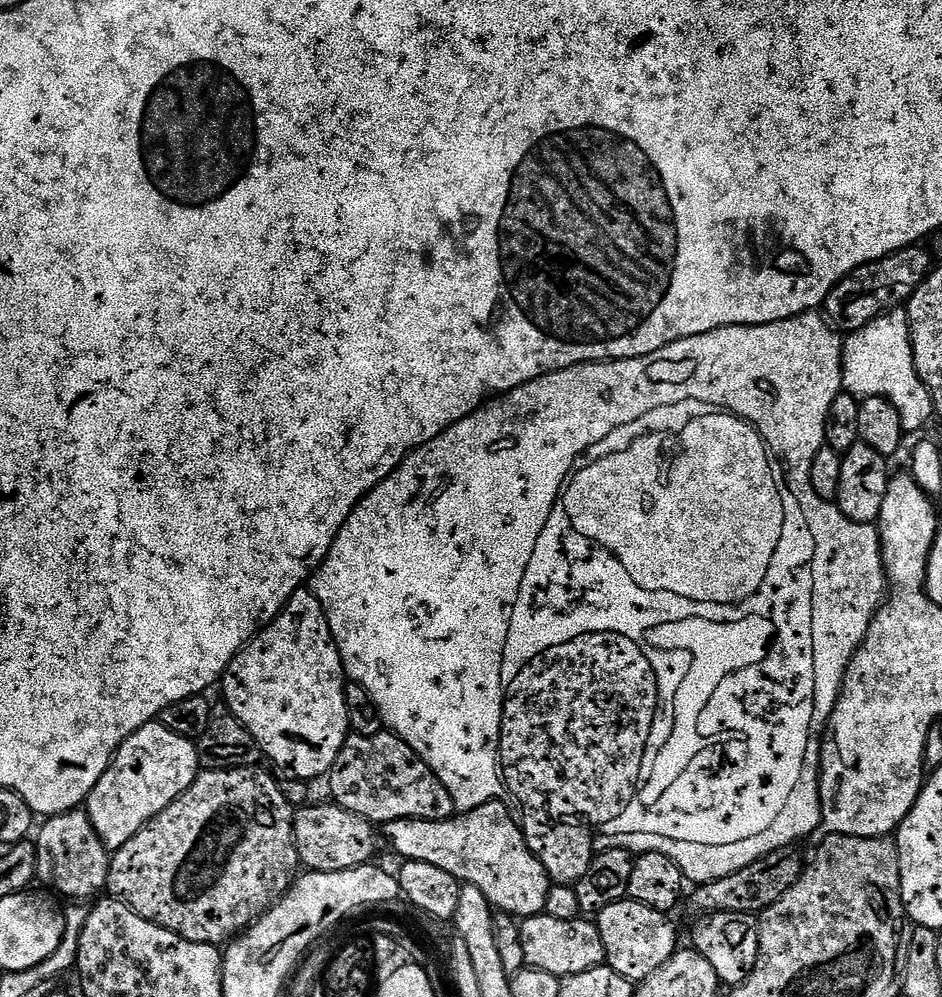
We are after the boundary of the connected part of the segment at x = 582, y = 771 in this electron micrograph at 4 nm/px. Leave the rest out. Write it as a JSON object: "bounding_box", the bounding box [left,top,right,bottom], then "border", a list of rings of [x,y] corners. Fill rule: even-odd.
{"bounding_box":[310,310,886,886],"border":[[[813,310],[813,311],[811,311],[811,312],[803,312],[803,313],[802,313],[802,314],[798,314],[798,315],[797,315],[797,316],[795,316],[795,317],[794,317],[794,318],[786,318],[786,319],[785,319],[785,320],[783,320],[783,321],[782,321],[782,322],[770,322],[770,323],[769,323],[769,324],[735,324],[735,325],[734,325],[734,326],[730,326],[730,327],[729,327],[729,328],[719,328],[719,329],[718,329],[718,330],[710,330],[710,331],[709,331],[709,332],[707,332],[707,333],[706,333],[706,334],[702,334],[702,335],[701,335],[701,336],[691,336],[691,337],[690,337],[690,338],[682,338],[682,339],[681,339],[681,340],[679,340],[679,341],[678,341],[678,342],[674,342],[674,343],[673,343],[673,344],[668,344],[668,345],[666,345],[666,347],[664,347],[664,348],[663,348],[663,349],[662,349],[662,350],[658,350],[658,351],[657,351],[657,352],[655,352],[655,353],[654,353],[654,354],[646,354],[646,355],[645,355],[645,356],[639,356],[639,357],[638,357],[638,358],[634,358],[634,359],[633,359],[633,360],[602,360],[602,361],[599,361],[599,362],[589,362],[589,363],[586,363],[586,364],[575,364],[575,365],[574,365],[574,366],[570,366],[570,367],[569,367],[569,368],[560,368],[560,369],[558,369],[558,371],[557,371],[557,372],[547,372],[547,373],[546,373],[546,374],[545,374],[545,376],[539,376],[539,377],[538,377],[538,378],[534,378],[534,379],[533,379],[533,380],[531,380],[531,381],[530,381],[530,382],[526,382],[526,383],[525,383],[525,384],[523,384],[523,385],[522,385],[522,386],[518,386],[518,387],[517,387],[517,388],[515,388],[515,389],[514,389],[514,390],[510,390],[510,391],[509,391],[509,392],[505,392],[505,393],[503,393],[503,394],[500,394],[500,395],[497,395],[497,396],[496,396],[496,397],[495,397],[495,398],[492,398],[492,399],[489,399],[489,400],[488,400],[488,401],[487,401],[487,402],[485,402],[485,403],[483,403],[483,404],[481,404],[481,405],[480,405],[480,407],[479,407],[479,408],[477,408],[477,409],[476,409],[476,411],[474,411],[474,412],[471,412],[471,413],[470,413],[470,414],[469,414],[469,416],[467,416],[467,417],[466,417],[466,418],[462,418],[462,419],[461,419],[461,420],[460,420],[460,421],[458,421],[458,422],[457,422],[457,424],[455,424],[455,425],[454,425],[454,426],[450,426],[450,427],[449,427],[449,428],[447,428],[447,430],[445,430],[445,432],[443,432],[443,433],[442,433],[442,434],[438,434],[438,438],[434,438],[434,439],[433,439],[433,440],[431,440],[431,441],[430,441],[430,442],[426,442],[426,443],[425,443],[425,444],[423,444],[423,446],[422,446],[422,447],[420,447],[420,448],[416,448],[416,449],[415,449],[415,450],[414,450],[414,451],[413,451],[413,452],[412,452],[412,453],[410,453],[410,454],[409,454],[409,456],[407,456],[407,457],[406,457],[406,458],[405,458],[405,459],[404,459],[404,460],[403,460],[403,462],[402,462],[402,463],[401,463],[401,464],[400,464],[400,465],[398,465],[398,467],[396,467],[396,468],[395,468],[395,470],[394,470],[394,471],[392,471],[392,472],[391,472],[391,473],[390,473],[390,475],[388,475],[388,476],[387,476],[387,477],[386,477],[386,478],[385,478],[385,480],[383,480],[383,482],[382,482],[382,483],[381,483],[381,484],[379,484],[379,485],[378,485],[378,486],[374,486],[374,487],[373,487],[373,488],[371,488],[371,490],[369,490],[369,491],[368,491],[368,493],[366,493],[366,495],[365,495],[365,496],[364,496],[364,497],[363,497],[363,498],[361,498],[361,499],[360,499],[360,500],[359,500],[359,501],[358,501],[358,502],[357,502],[357,504],[356,504],[356,509],[355,509],[355,510],[353,510],[353,511],[352,511],[352,513],[351,513],[351,514],[350,514],[350,518],[346,518],[346,522],[345,522],[345,523],[344,523],[344,525],[343,525],[343,526],[342,526],[342,530],[341,530],[341,531],[340,531],[340,532],[339,532],[339,534],[337,534],[337,535],[336,535],[336,537],[335,537],[335,538],[334,538],[334,542],[333,542],[333,543],[332,543],[332,544],[331,544],[331,546],[329,546],[329,547],[328,547],[328,553],[327,553],[327,554],[326,554],[326,558],[325,558],[325,559],[324,559],[324,560],[323,560],[323,561],[322,561],[322,563],[320,563],[320,566],[319,566],[319,568],[317,568],[317,569],[316,569],[316,571],[315,571],[315,573],[314,573],[314,575],[313,575],[313,576],[312,576],[312,577],[311,577],[311,580],[310,580],[310,591],[312,591],[312,592],[313,592],[313,594],[314,594],[314,595],[316,595],[316,597],[317,597],[317,598],[318,598],[318,602],[319,602],[319,603],[320,603],[320,604],[321,604],[321,605],[323,605],[323,607],[324,607],[324,613],[325,613],[325,614],[326,614],[326,622],[330,622],[330,630],[331,630],[331,631],[332,631],[332,637],[333,637],[333,638],[334,638],[334,642],[335,642],[335,643],[336,643],[336,645],[337,645],[337,646],[338,646],[338,650],[339,650],[339,651],[340,651],[340,657],[341,657],[341,658],[342,658],[342,662],[343,662],[343,663],[344,663],[344,674],[345,674],[345,677],[347,677],[347,679],[348,679],[348,680],[349,680],[349,681],[351,681],[351,683],[354,683],[354,684],[357,684],[357,685],[358,685],[358,686],[362,686],[362,687],[363,687],[363,688],[364,688],[364,689],[365,689],[365,690],[366,690],[366,694],[370,694],[370,698],[371,698],[371,699],[372,699],[372,701],[373,701],[373,702],[374,702],[374,706],[378,706],[378,710],[379,710],[379,711],[380,711],[380,717],[382,717],[382,719],[383,719],[383,720],[384,720],[384,727],[385,727],[385,729],[387,729],[387,731],[389,731],[389,732],[393,732],[393,733],[394,733],[394,734],[395,734],[395,736],[400,736],[400,737],[401,737],[401,738],[402,738],[402,739],[403,739],[403,740],[405,740],[405,742],[407,742],[407,744],[408,744],[408,745],[409,745],[409,746],[410,746],[410,750],[414,750],[414,751],[415,751],[415,752],[416,752],[416,753],[417,753],[417,754],[419,754],[419,755],[420,755],[420,757],[422,757],[422,758],[423,758],[423,760],[424,760],[424,761],[425,761],[425,762],[426,762],[426,766],[430,766],[430,770],[434,770],[434,774],[435,774],[435,775],[436,775],[436,777],[438,777],[438,779],[440,779],[440,781],[441,781],[441,782],[442,782],[442,786],[446,786],[446,790],[447,790],[447,791],[448,791],[448,793],[449,793],[449,794],[450,794],[450,798],[451,798],[451,799],[452,799],[452,801],[453,801],[453,802],[454,802],[454,806],[455,806],[455,807],[456,807],[456,812],[457,812],[457,813],[460,813],[460,814],[463,814],[463,813],[465,813],[465,812],[472,812],[472,811],[473,811],[473,810],[475,810],[475,808],[477,808],[477,807],[478,807],[478,806],[482,806],[482,805],[483,805],[483,804],[489,804],[489,802],[491,802],[491,800],[500,800],[500,799],[501,799],[501,797],[503,797],[503,795],[502,795],[502,794],[503,794],[503,792],[504,792],[504,780],[505,780],[505,782],[506,782],[506,783],[508,783],[508,788],[509,788],[509,790],[510,790],[510,791],[512,791],[512,792],[513,792],[513,794],[514,794],[514,795],[516,795],[516,796],[517,796],[517,798],[518,798],[518,799],[520,799],[520,804],[521,804],[521,806],[522,806],[522,807],[524,807],[524,820],[523,820],[523,816],[522,816],[522,827],[523,827],[523,830],[524,830],[524,837],[525,837],[525,838],[526,838],[526,842],[527,842],[527,843],[528,843],[528,845],[529,845],[529,846],[530,846],[530,850],[531,850],[531,851],[532,851],[532,853],[533,853],[533,854],[535,854],[535,856],[537,856],[537,857],[538,857],[538,858],[539,858],[539,860],[540,860],[540,861],[541,861],[541,862],[542,862],[542,866],[543,866],[543,867],[544,867],[544,869],[546,869],[546,870],[547,870],[547,872],[548,872],[548,879],[549,879],[549,881],[552,881],[552,882],[555,882],[555,883],[556,883],[556,884],[567,884],[567,885],[569,885],[569,886],[572,886],[572,885],[575,885],[575,883],[576,883],[576,881],[577,881],[577,880],[581,880],[581,878],[582,878],[582,877],[583,877],[583,876],[584,876],[584,875],[585,875],[585,874],[586,874],[586,870],[590,870],[590,866],[591,866],[591,865],[592,865],[592,857],[593,857],[593,855],[594,855],[594,849],[595,849],[595,846],[596,846],[596,834],[597,834],[597,832],[599,832],[599,831],[600,831],[600,828],[601,828],[601,827],[602,827],[602,826],[606,826],[606,825],[607,825],[607,824],[612,824],[612,823],[613,823],[613,822],[614,822],[614,818],[615,818],[615,817],[616,817],[616,813],[618,813],[618,812],[621,812],[621,811],[622,811],[622,810],[626,810],[626,806],[627,806],[627,805],[628,805],[628,804],[629,804],[629,803],[630,803],[630,802],[634,802],[634,798],[639,798],[639,796],[640,796],[640,792],[641,792],[641,791],[642,791],[642,786],[646,786],[646,782],[650,782],[650,774],[651,774],[651,773],[652,773],[652,768],[656,768],[656,772],[657,772],[657,773],[658,773],[658,775],[657,775],[657,776],[656,776],[656,780],[655,780],[655,782],[654,782],[654,787],[656,787],[656,788],[660,788],[660,787],[661,787],[661,786],[662,786],[662,785],[663,785],[663,784],[664,784],[664,783],[665,783],[665,784],[680,784],[680,783],[681,783],[681,782],[682,782],[682,781],[684,781],[684,765],[686,765],[686,767],[688,767],[688,812],[687,812],[687,814],[686,814],[686,815],[684,815],[684,816],[675,816],[675,812],[676,812],[676,811],[677,811],[677,810],[678,810],[678,809],[677,809],[677,808],[656,808],[656,809],[655,809],[655,810],[654,810],[654,811],[653,811],[653,812],[651,812],[651,813],[650,813],[650,814],[646,814],[646,815],[644,815],[644,816],[640,816],[640,821],[642,821],[642,822],[646,822],[646,823],[648,823],[648,825],[650,825],[650,826],[654,826],[654,827],[656,827],[656,828],[660,828],[660,832],[620,832],[620,848],[626,848],[626,849],[629,849],[629,850],[631,850],[631,851],[632,851],[632,852],[633,852],[633,853],[636,853],[636,854],[639,854],[639,853],[641,853],[641,852],[657,852],[657,853],[658,853],[658,854],[666,854],[666,855],[667,855],[667,856],[668,856],[668,857],[670,857],[670,858],[671,858],[671,860],[673,860],[673,862],[674,862],[674,863],[675,863],[675,864],[677,864],[677,866],[679,866],[679,867],[680,867],[680,869],[681,869],[681,870],[683,870],[683,871],[684,871],[684,878],[685,878],[685,881],[688,881],[688,882],[691,882],[691,883],[692,883],[692,884],[693,884],[693,885],[696,885],[696,886],[699,886],[699,885],[702,885],[702,884],[708,884],[708,883],[709,883],[709,882],[711,882],[711,880],[717,880],[717,879],[718,879],[718,878],[726,878],[726,877],[727,877],[727,876],[729,876],[729,875],[730,875],[730,874],[734,874],[734,873],[735,873],[735,872],[737,872],[737,871],[738,871],[738,870],[742,870],[742,869],[743,869],[743,868],[745,868],[745,867],[746,867],[746,866],[750,866],[750,865],[751,865],[751,864],[753,864],[753,863],[754,863],[754,861],[755,861],[755,860],[761,860],[761,858],[762,858],[762,857],[764,857],[764,856],[765,856],[765,855],[766,855],[766,854],[770,854],[770,853],[771,853],[771,852],[779,852],[779,851],[781,851],[781,850],[784,850],[784,849],[787,849],[787,848],[788,848],[788,847],[789,847],[789,846],[792,846],[792,843],[794,843],[794,842],[795,842],[795,840],[800,840],[800,839],[802,839],[802,838],[803,838],[803,836],[808,836],[808,835],[810,835],[810,834],[811,834],[811,832],[812,832],[812,831],[814,831],[814,830],[815,830],[815,828],[816,828],[816,827],[817,827],[817,828],[818,828],[818,829],[819,829],[819,828],[820,828],[820,827],[821,827],[821,824],[822,824],[822,817],[821,817],[821,814],[820,814],[820,750],[821,750],[821,747],[822,747],[822,733],[823,733],[823,732],[824,732],[824,731],[825,731],[825,729],[827,729],[827,726],[828,726],[828,720],[829,720],[829,718],[831,718],[831,716],[832,716],[832,711],[833,711],[833,710],[834,710],[834,706],[835,706],[835,705],[836,705],[836,700],[837,700],[837,698],[839,698],[839,697],[840,697],[840,687],[842,687],[842,685],[844,685],[844,675],[845,675],[845,674],[846,674],[846,670],[847,670],[847,669],[848,669],[848,667],[849,667],[849,666],[850,666],[850,662],[851,662],[851,661],[852,661],[852,659],[853,659],[853,658],[854,658],[854,657],[856,657],[856,652],[857,652],[857,651],[858,651],[858,649],[860,649],[860,645],[861,645],[861,644],[863,644],[863,642],[864,642],[864,636],[865,636],[865,634],[866,634],[866,633],[867,633],[867,632],[868,632],[868,628],[869,628],[869,627],[870,627],[870,626],[871,626],[871,625],[872,625],[872,619],[873,619],[873,618],[874,618],[874,617],[876,617],[876,613],[877,613],[877,612],[879,612],[879,611],[880,611],[880,609],[881,609],[881,607],[882,607],[882,605],[883,605],[883,604],[884,604],[884,603],[885,603],[885,600],[886,600],[886,592],[885,592],[885,596],[884,596],[884,584],[885,584],[885,585],[886,585],[886,573],[885,573],[885,571],[884,571],[884,552],[883,552],[883,551],[882,551],[882,550],[881,550],[881,548],[880,548],[880,529],[879,529],[879,527],[877,527],[877,525],[876,525],[876,524],[859,524],[859,523],[858,523],[858,522],[854,522],[854,521],[853,521],[853,520],[851,520],[851,519],[850,519],[850,518],[846,518],[846,514],[842,514],[842,510],[841,510],[841,509],[840,509],[840,508],[839,508],[839,506],[837,506],[837,505],[836,505],[836,503],[834,503],[834,502],[833,502],[833,501],[831,501],[831,500],[823,500],[823,498],[822,498],[822,497],[820,497],[820,496],[819,496],[819,497],[818,497],[818,498],[817,498],[817,500],[816,500],[816,504],[812,504],[812,508],[816,508],[816,524],[812,524],[812,528],[800,528],[800,512],[804,512],[804,508],[808,508],[808,504],[804,504],[804,492],[792,492],[792,448],[820,448],[820,447],[821,447],[821,446],[822,446],[822,445],[823,445],[823,444],[824,444],[824,427],[825,427],[825,426],[826,426],[826,418],[827,418],[827,417],[828,417],[828,415],[829,415],[829,414],[830,414],[830,406],[831,406],[831,405],[832,405],[832,403],[833,403],[833,402],[834,402],[834,398],[838,398],[838,397],[839,397],[839,396],[840,396],[840,395],[841,395],[841,394],[842,394],[842,389],[843,389],[843,386],[844,386],[844,340],[843,340],[843,339],[842,339],[842,336],[841,336],[841,333],[840,333],[840,332],[839,332],[839,331],[837,331],[837,329],[836,329],[836,328],[835,328],[835,327],[833,327],[833,325],[832,325],[832,324],[831,324],[831,323],[829,323],[829,321],[828,321],[828,320],[827,320],[827,319],[825,319],[825,317],[824,317],[824,316],[823,316],[823,315],[821,315],[821,313],[820,313],[820,312],[819,312],[819,311],[816,311],[816,310]],[[808,532],[812,532],[812,548],[808,548]],[[808,572],[812,572],[812,592],[808,592]],[[616,632],[632,632],[632,640],[648,640],[648,648],[656,648],[656,664],[658,664],[658,656],[662,656],[662,664],[664,664],[664,684],[660,684],[660,676],[656,676],[656,668],[646,668],[646,667],[645,667],[645,665],[644,665],[644,660],[641,660],[641,659],[640,659],[640,652],[638,652],[638,650],[634,650],[634,648],[636,648],[636,646],[634,646],[634,644],[632,644],[632,642],[630,642],[630,640],[624,640],[624,636],[620,636],[620,634],[618,634],[618,636],[616,636]],[[504,648],[508,648],[508,668],[504,668],[504,676],[508,676],[508,684],[512,684],[512,689],[511,689],[511,690],[510,690],[510,691],[508,691],[508,693],[507,693],[507,695],[508,695],[508,720],[506,720],[506,719],[504,719],[504,718],[503,718],[503,699],[502,699],[502,698],[501,698],[501,697],[500,697],[500,688],[501,688],[501,687],[500,687],[500,652],[504,652]],[[808,656],[812,656],[812,716],[808,716]],[[564,688],[572,688],[572,729],[571,729],[571,730],[570,730],[570,731],[569,731],[569,732],[568,732],[568,733],[566,733],[566,740],[568,740],[568,744],[563,744],[563,742],[562,742],[562,741],[560,741],[560,740],[563,740],[563,739],[560,739],[560,738],[542,738],[542,733],[541,733],[541,732],[540,732],[540,731],[539,731],[539,730],[538,730],[538,729],[536,729],[536,720],[544,720],[544,734],[548,734],[548,720],[552,720],[552,724],[556,724],[556,720],[560,720],[560,700],[568,700],[568,696],[560,696],[560,692],[564,692]]]}

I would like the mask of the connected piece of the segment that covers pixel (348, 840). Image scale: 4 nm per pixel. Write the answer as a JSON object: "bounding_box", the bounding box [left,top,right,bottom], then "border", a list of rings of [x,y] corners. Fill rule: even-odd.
{"bounding_box":[294,802,376,872],"border":[[[335,802],[316,804],[295,813],[294,834],[301,865],[310,872],[337,872],[362,866],[373,859],[376,836],[373,825]]]}

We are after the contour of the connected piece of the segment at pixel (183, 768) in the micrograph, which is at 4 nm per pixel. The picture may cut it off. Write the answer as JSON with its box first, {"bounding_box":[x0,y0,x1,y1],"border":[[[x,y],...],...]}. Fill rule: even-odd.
{"bounding_box":[86,722,200,848],"border":[[[153,722],[126,738],[108,769],[88,795],[86,811],[98,838],[109,848],[121,848],[162,810],[174,803],[200,775],[200,756],[193,741],[174,734],[165,724]]]}

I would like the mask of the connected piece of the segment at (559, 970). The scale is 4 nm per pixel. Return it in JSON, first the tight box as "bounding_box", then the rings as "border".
{"bounding_box":[518,914,605,978],"border":[[[541,914],[527,917],[519,925],[518,931],[522,938],[525,965],[538,970],[546,970],[546,974],[554,974],[563,978],[582,974],[582,970],[598,968],[605,963],[602,934],[591,919],[563,920]]]}

